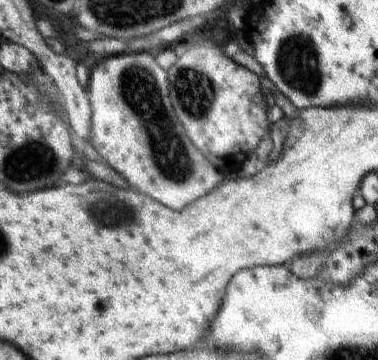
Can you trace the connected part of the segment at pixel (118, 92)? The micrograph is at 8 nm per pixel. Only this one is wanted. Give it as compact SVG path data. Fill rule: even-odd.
M152 52L115 54L104 59L89 72L86 87L92 108L90 142L100 157L115 169L133 187L144 195L172 209L184 209L195 199L216 189L226 178L192 145L180 121L174 115L168 95L168 75L156 63Z

